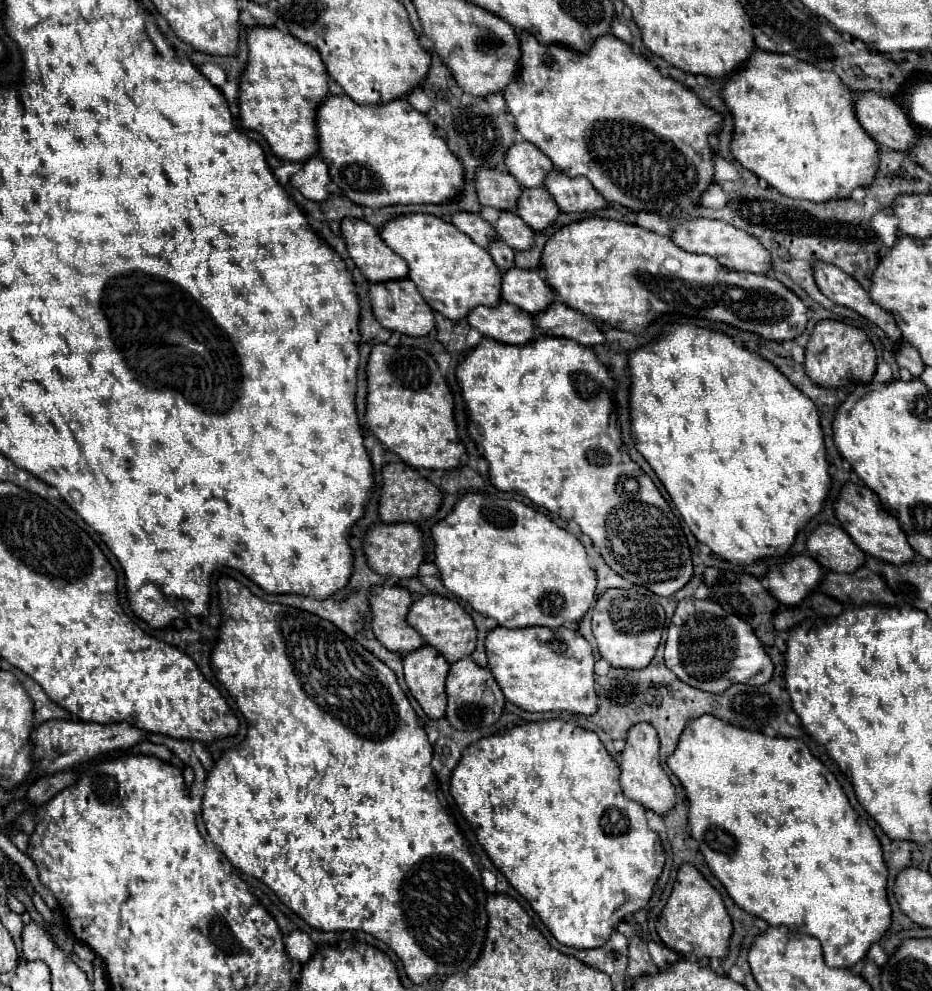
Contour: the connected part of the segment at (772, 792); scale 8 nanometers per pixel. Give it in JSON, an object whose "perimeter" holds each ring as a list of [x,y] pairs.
{"perimeter":[[[702,715],[700,719],[694,719],[684,729],[684,735],[680,737],[680,743],[674,751],[674,755],[668,757],[668,767],[672,773],[682,781],[688,801],[690,801],[690,835],[698,841],[700,851],[708,863],[708,867],[714,871],[714,875],[720,879],[720,883],[726,887],[732,901],[742,907],[746,913],[752,913],[760,919],[764,919],[770,927],[788,927],[796,933],[806,933],[816,937],[822,943],[824,949],[824,961],[828,967],[852,967],[856,965],[870,949],[872,943],[880,941],[882,935],[888,931],[892,923],[892,909],[888,903],[888,867],[884,863],[882,847],[878,837],[874,835],[872,827],[854,811],[850,805],[846,793],[842,791],[836,777],[810,753],[810,749],[800,739],[786,739],[786,737],[768,737],[750,729],[740,729],[730,723],[724,723],[722,719],[716,719],[712,715]]]}

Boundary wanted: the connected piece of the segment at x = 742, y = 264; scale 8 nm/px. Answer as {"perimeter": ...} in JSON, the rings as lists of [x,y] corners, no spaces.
{"perimeter":[[[694,219],[694,221],[688,221],[688,223],[680,223],[674,229],[672,239],[684,251],[704,253],[704,255],[710,255],[710,257],[718,259],[720,265],[726,267],[726,269],[736,269],[736,271],[746,271],[746,273],[764,273],[764,275],[768,275],[774,269],[770,253],[762,247],[762,243],[754,235],[750,235],[744,229],[736,229],[734,225],[728,225],[724,221]]]}

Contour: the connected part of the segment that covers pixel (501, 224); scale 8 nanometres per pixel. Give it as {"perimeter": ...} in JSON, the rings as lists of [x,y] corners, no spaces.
{"perimeter":[[[502,211],[500,219],[494,223],[498,237],[516,251],[528,251],[534,247],[534,231],[516,213]]]}

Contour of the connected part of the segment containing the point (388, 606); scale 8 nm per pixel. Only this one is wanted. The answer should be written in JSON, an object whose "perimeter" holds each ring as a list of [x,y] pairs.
{"perimeter":[[[376,585],[370,591],[372,631],[384,647],[400,655],[412,653],[424,645],[422,635],[406,621],[410,605],[412,595],[402,587]]]}

